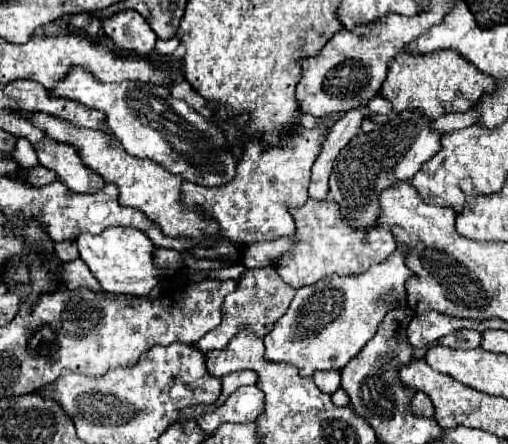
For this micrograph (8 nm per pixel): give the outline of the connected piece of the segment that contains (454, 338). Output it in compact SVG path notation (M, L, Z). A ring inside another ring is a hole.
M456 330L444 338L440 338L440 344L450 346L450 348L460 348L460 350L468 350L468 348L480 348L482 342L482 332L476 330Z

